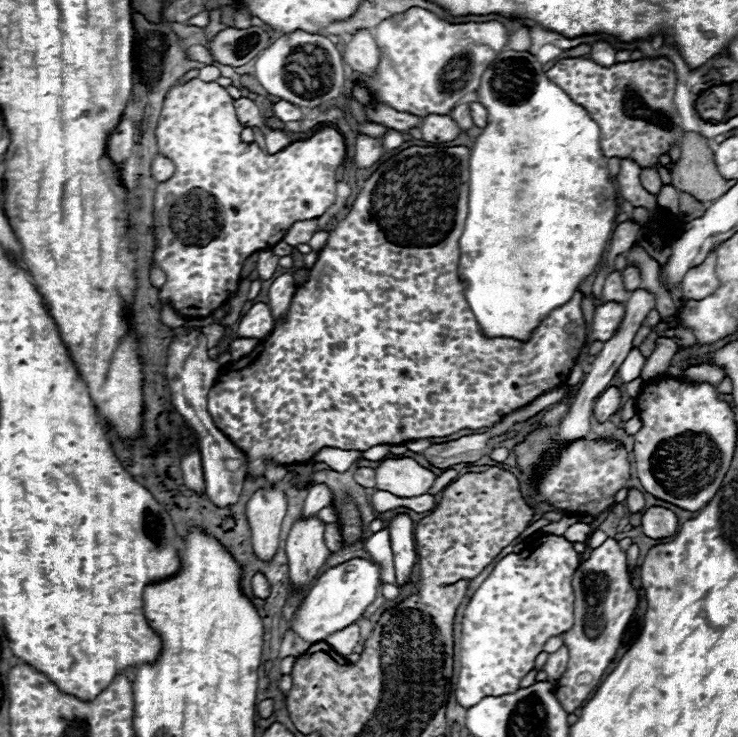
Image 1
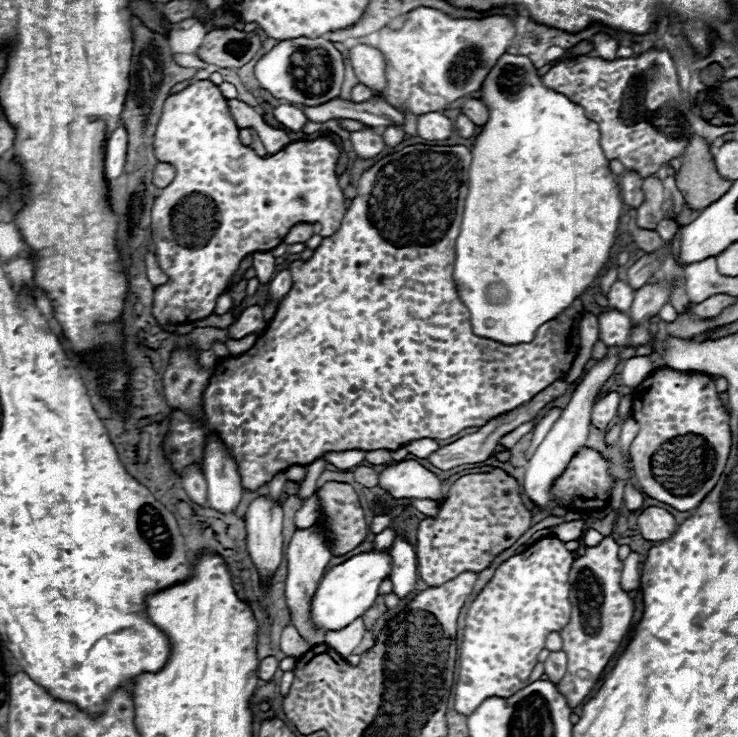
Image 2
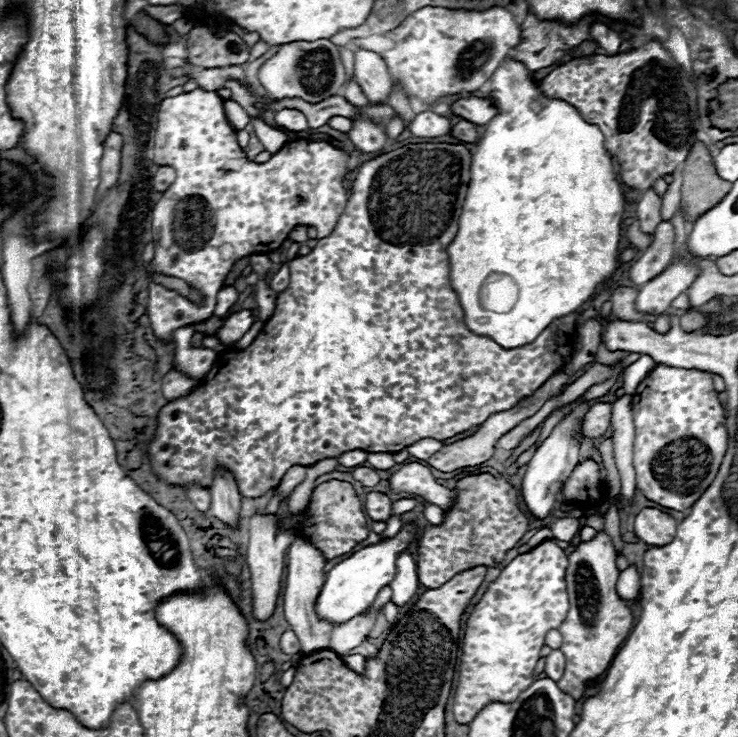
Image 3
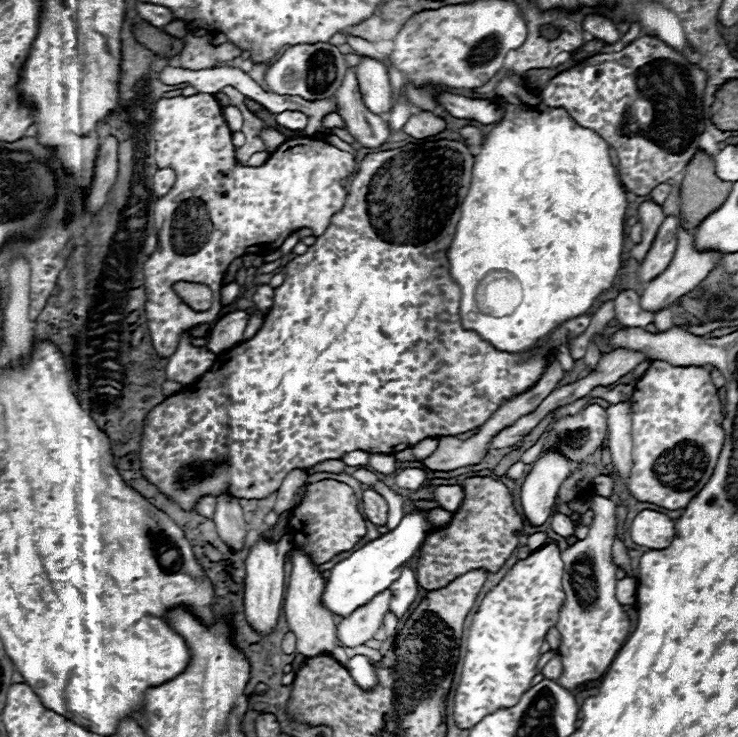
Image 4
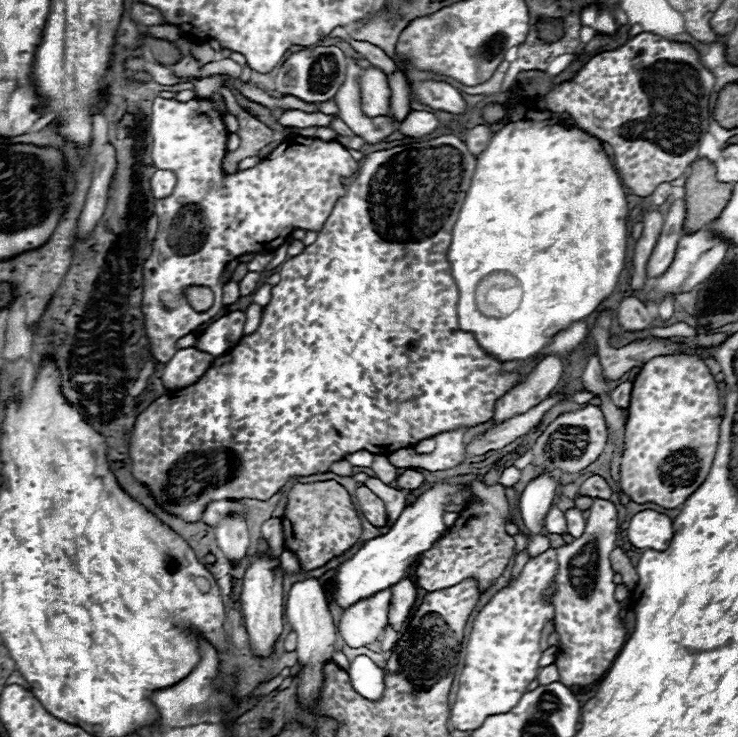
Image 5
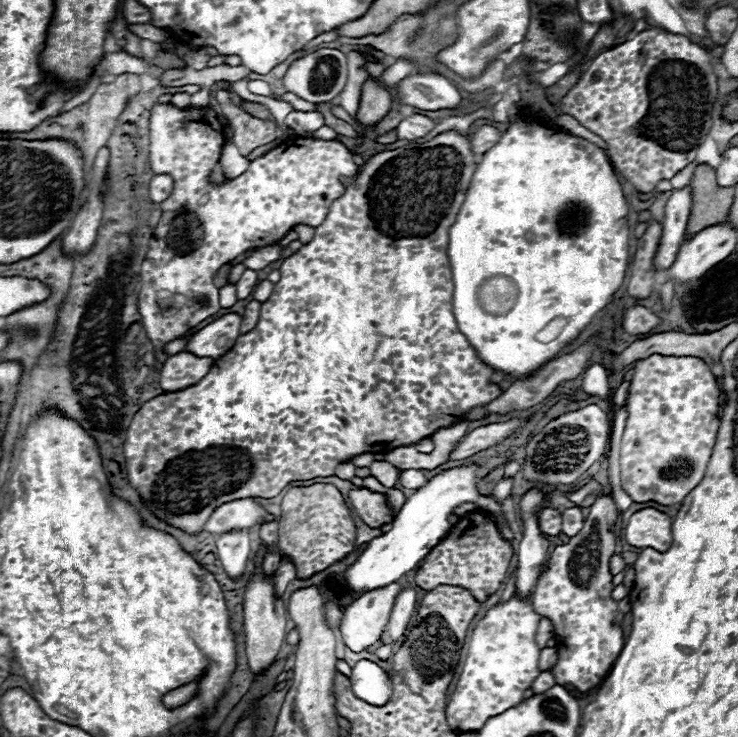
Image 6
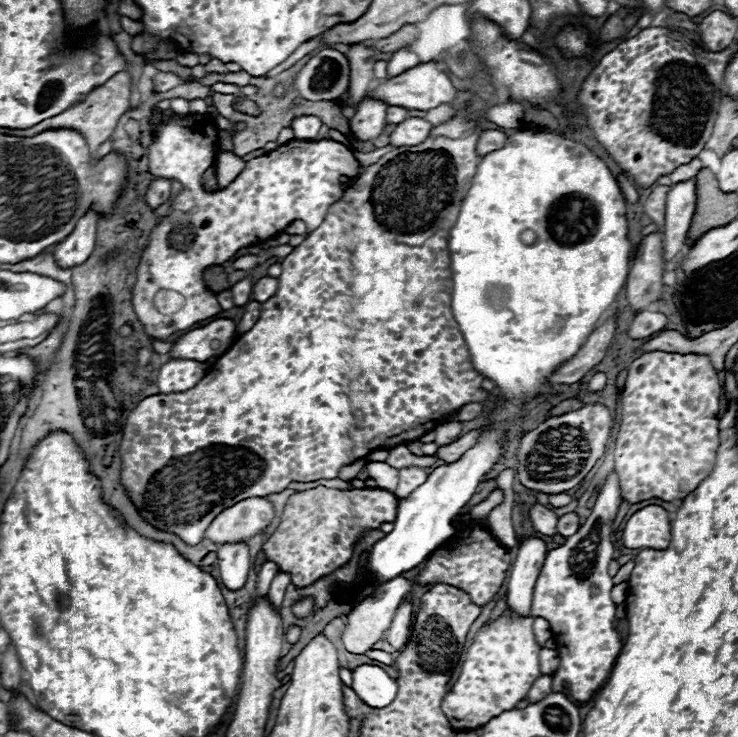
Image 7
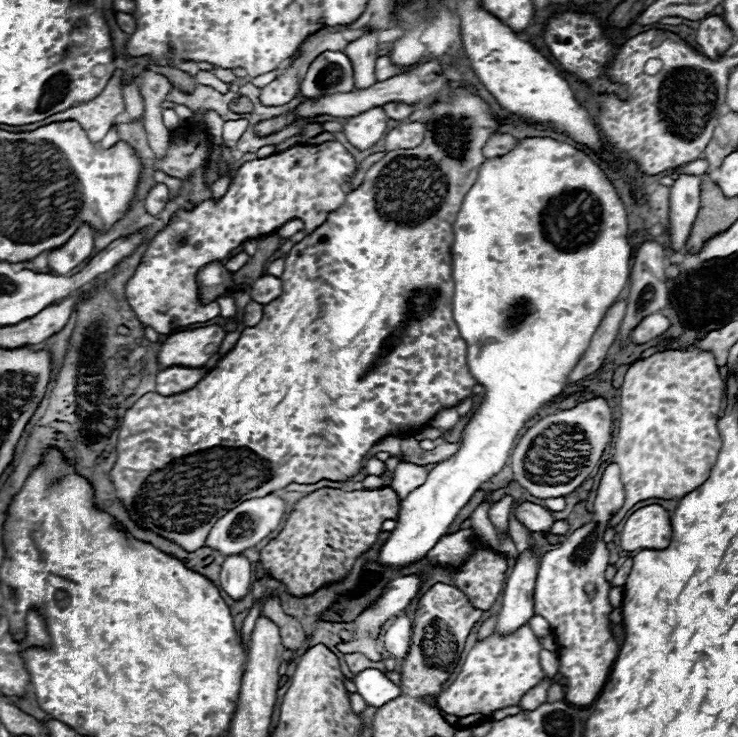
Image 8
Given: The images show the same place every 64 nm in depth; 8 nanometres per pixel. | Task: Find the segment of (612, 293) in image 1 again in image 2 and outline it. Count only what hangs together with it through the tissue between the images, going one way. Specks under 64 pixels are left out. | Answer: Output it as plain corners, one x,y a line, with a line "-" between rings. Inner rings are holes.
616,280
608,292
608,304
620,312
628,312
630,304
632,304
632,298
634,298
634,290
622,282
622,280

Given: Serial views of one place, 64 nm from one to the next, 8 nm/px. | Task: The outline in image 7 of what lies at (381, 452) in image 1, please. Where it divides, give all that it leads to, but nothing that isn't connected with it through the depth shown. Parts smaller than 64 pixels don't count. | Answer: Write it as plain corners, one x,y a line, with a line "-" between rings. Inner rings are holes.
368,462
366,470
368,470
370,478
376,480
378,488
390,490
390,492
396,490
396,486
398,486
398,470
396,468
388,466
386,462

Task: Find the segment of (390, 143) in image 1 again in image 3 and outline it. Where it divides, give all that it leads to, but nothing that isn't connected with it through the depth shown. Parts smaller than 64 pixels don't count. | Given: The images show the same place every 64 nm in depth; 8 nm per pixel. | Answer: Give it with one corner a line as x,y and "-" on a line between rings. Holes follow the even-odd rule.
394,118
394,120
390,120
390,122
386,122
386,136
390,138
390,140
396,140
400,134
402,134
402,130
404,130
404,122
402,122
402,118

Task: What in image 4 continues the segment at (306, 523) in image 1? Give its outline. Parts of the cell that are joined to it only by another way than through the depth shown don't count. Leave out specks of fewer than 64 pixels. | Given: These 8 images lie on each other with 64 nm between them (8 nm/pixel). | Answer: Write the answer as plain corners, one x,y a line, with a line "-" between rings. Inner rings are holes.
296,546
292,548
290,562
292,562
292,574
290,574
286,596
284,596
284,616
286,616
290,630
298,638
296,652
306,658
318,656
322,652
332,652
336,646
336,624
334,624
330,612
326,612
326,608
322,608
322,604
320,604
320,598
324,592
324,578
318,570
318,564
314,564
310,560
310,556

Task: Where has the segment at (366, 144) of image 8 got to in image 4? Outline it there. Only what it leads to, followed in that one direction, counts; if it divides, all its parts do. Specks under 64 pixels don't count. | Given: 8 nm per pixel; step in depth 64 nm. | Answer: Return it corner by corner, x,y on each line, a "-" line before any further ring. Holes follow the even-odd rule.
362,56
360,64
354,70
356,70
356,78
360,84
360,92
362,92
362,100
366,108
374,114
390,112
392,88
390,88
386,64
382,64
376,58

